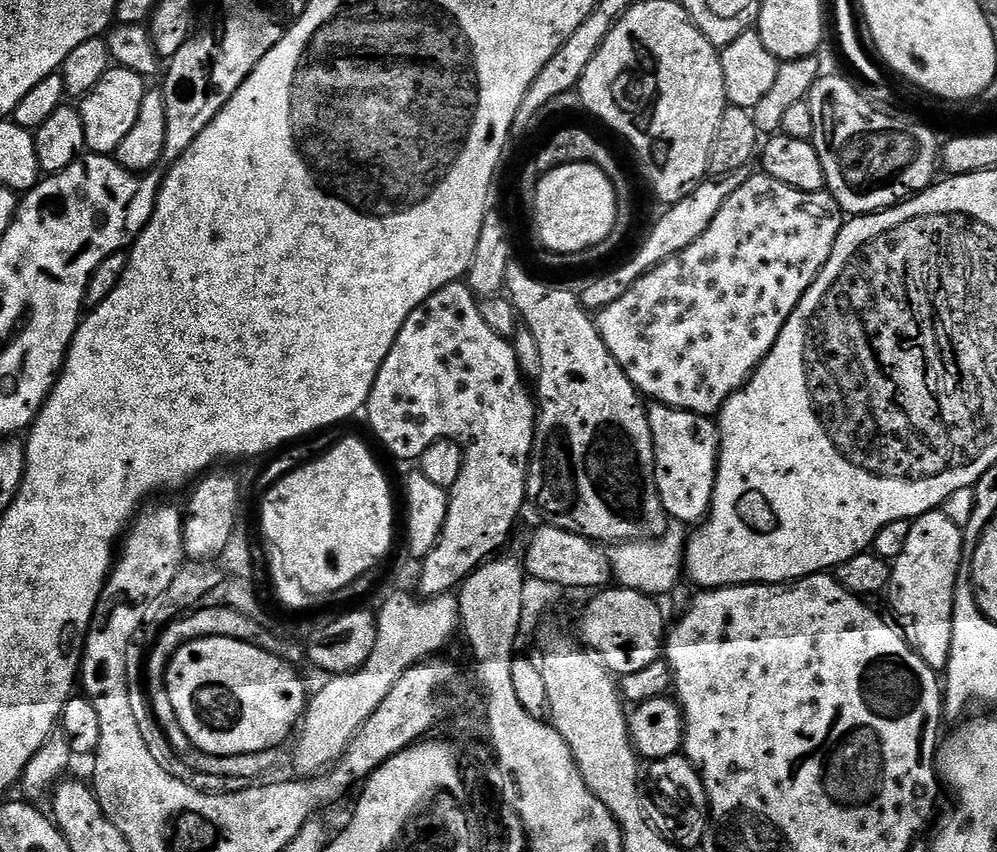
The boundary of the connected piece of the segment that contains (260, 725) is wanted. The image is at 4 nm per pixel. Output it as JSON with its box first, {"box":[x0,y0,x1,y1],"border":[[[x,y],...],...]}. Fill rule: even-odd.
{"box":[166,636,310,757],"border":[[[211,636],[205,640],[191,640],[189,644],[184,644],[174,654],[174,658],[168,664],[166,679],[168,681],[168,697],[170,702],[174,702],[174,714],[178,714],[178,722],[182,726],[182,730],[186,730],[186,734],[190,738],[193,749],[201,748],[205,757],[214,756],[230,757],[232,755],[248,755],[255,752],[270,751],[279,749],[280,743],[287,738],[288,735],[297,731],[298,725],[301,723],[302,717],[308,707],[310,692],[304,689],[304,680],[299,676],[297,669],[289,664],[287,659],[280,656],[270,654],[266,650],[262,650],[253,644],[247,644],[241,640],[234,638],[222,638],[221,636]]]}

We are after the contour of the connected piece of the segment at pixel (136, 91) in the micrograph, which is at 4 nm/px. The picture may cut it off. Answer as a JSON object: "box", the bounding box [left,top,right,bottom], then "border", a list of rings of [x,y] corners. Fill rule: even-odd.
{"box":[79,66,146,154],"border":[[[113,66],[106,74],[102,74],[102,82],[98,82],[98,86],[94,86],[94,90],[90,90],[79,101],[82,126],[86,126],[86,148],[89,153],[114,154],[118,146],[122,146],[122,138],[126,138],[126,134],[130,134],[130,130],[134,127],[134,122],[138,122],[138,114],[142,110],[142,98],[146,91],[144,84],[146,84],[145,77],[134,74],[134,70]]]}

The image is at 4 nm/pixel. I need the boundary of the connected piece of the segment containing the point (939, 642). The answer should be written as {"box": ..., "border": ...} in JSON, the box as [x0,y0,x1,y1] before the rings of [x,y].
{"box":[886,510,964,674],"border":[[[933,510],[916,517],[910,526],[910,535],[906,537],[906,546],[902,546],[902,554],[891,561],[892,577],[888,583],[886,599],[896,615],[895,623],[908,645],[913,648],[937,674],[943,673],[950,658],[950,642],[954,638],[954,594],[958,582],[958,566],[964,554],[964,533],[942,510]]]}

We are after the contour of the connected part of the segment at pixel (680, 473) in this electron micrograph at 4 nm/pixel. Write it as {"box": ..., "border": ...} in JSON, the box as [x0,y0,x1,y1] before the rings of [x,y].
{"box":[648,402,720,525],"border":[[[655,402],[648,404],[648,417],[650,434],[654,438],[656,481],[662,506],[673,521],[699,525],[712,510],[712,495],[720,461],[720,430],[717,421]]]}

